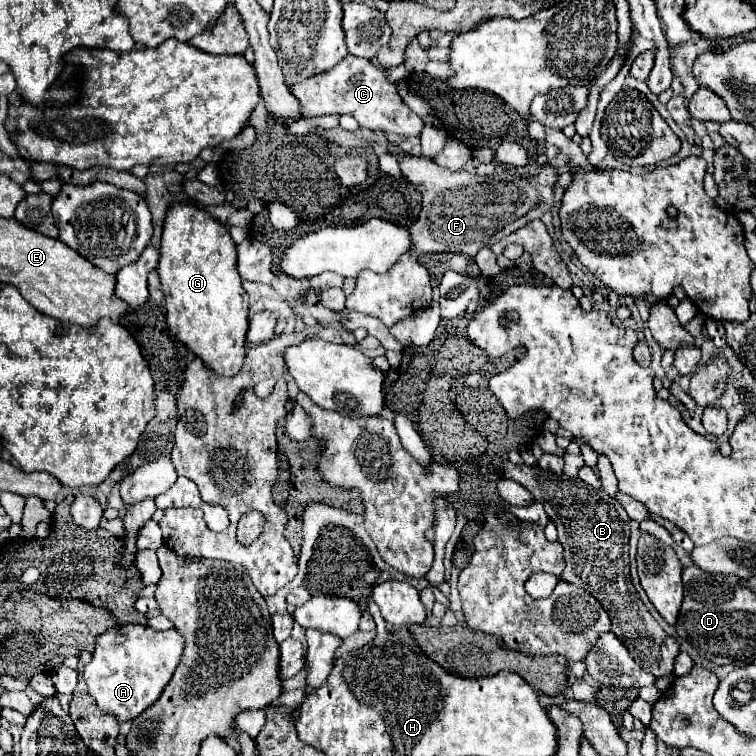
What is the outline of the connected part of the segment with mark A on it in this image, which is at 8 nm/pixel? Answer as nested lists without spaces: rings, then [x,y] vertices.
[[[122,625],[108,629],[96,641],[92,661],[84,667],[88,693],[104,713],[116,715],[118,721],[132,721],[148,709],[164,691],[180,661],[184,637],[176,629],[156,631],[144,625]]]

